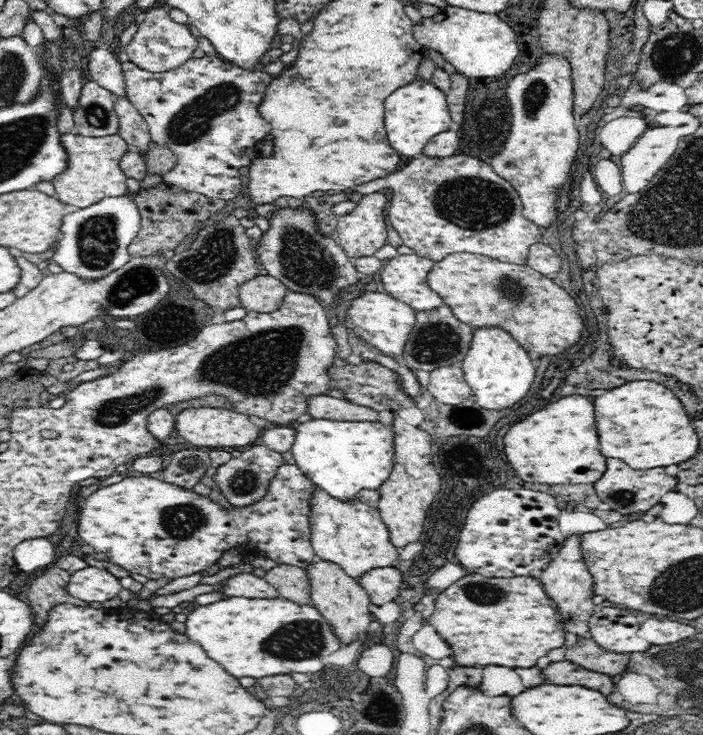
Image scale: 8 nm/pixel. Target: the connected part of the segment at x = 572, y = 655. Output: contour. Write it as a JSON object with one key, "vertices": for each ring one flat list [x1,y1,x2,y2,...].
{"vertices":[[580,638,572,648,566,650,566,658,574,664,590,668,594,672,602,672,608,676,616,676,626,671,629,654,618,654,601,648,593,639]]}

